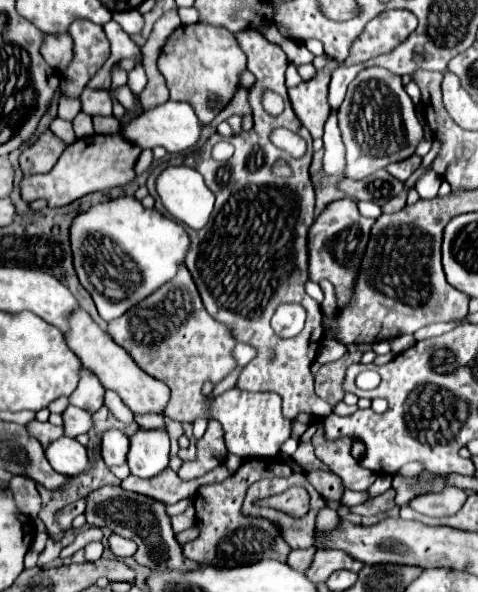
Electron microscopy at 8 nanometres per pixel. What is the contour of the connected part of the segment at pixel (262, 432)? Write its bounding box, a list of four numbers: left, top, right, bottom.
[108,265,292,459]

